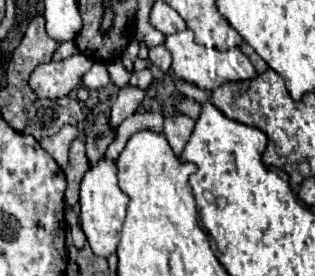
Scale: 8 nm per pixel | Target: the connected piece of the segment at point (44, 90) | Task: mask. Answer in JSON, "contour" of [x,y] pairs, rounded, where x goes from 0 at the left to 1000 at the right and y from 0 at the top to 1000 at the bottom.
{"contour":[[[232,196],[194,225],[124,232],[92,283],[92,312],[124,355],[200,355],[251,319],[251,297],[289,232],[295,225],[263,196]]]}

